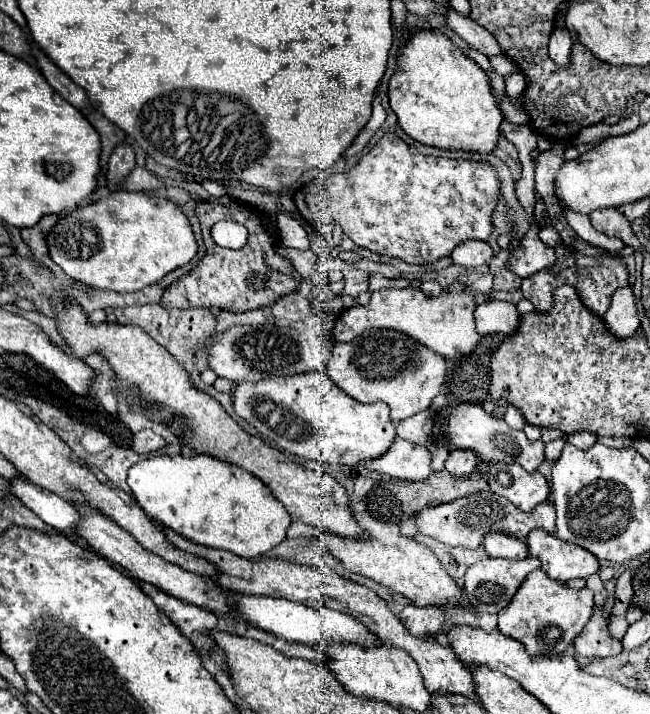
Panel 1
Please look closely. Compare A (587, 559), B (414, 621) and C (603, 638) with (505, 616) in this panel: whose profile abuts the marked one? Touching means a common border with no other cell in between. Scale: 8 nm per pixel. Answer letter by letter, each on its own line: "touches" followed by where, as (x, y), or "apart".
A: touches (552, 577)
B: apart
C: touches (585, 624)

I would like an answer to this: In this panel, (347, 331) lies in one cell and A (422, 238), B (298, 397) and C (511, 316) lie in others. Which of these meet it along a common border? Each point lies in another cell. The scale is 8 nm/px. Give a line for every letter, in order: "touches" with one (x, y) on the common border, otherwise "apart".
A: apart
B: apart
C: touches (474, 320)

